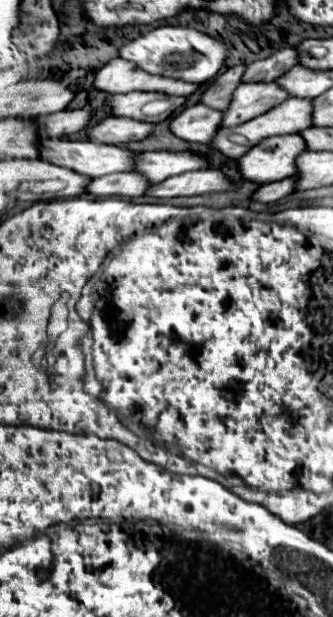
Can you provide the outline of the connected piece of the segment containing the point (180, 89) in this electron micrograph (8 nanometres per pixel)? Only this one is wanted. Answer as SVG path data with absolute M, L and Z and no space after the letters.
M112 59L94 73L92 87L102 93L130 93L130 91L154 91L164 95L190 95L200 85L184 83L168 77L154 77L140 71L134 63L124 59Z

